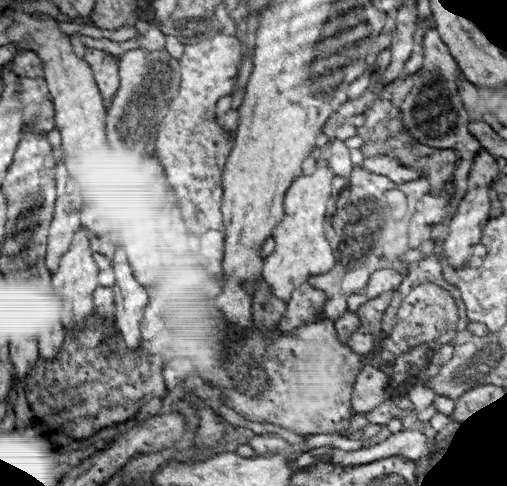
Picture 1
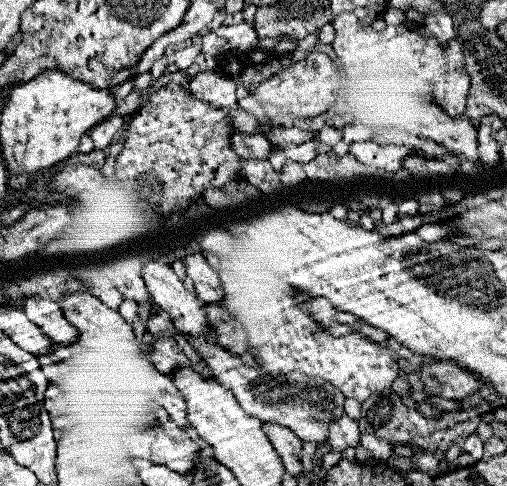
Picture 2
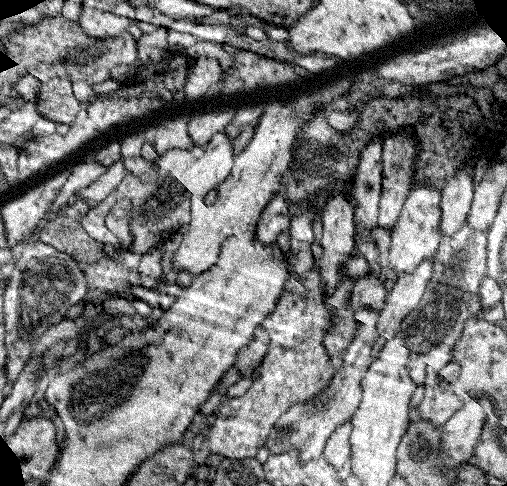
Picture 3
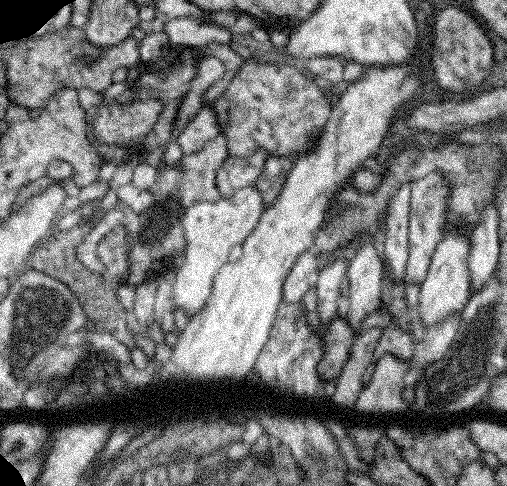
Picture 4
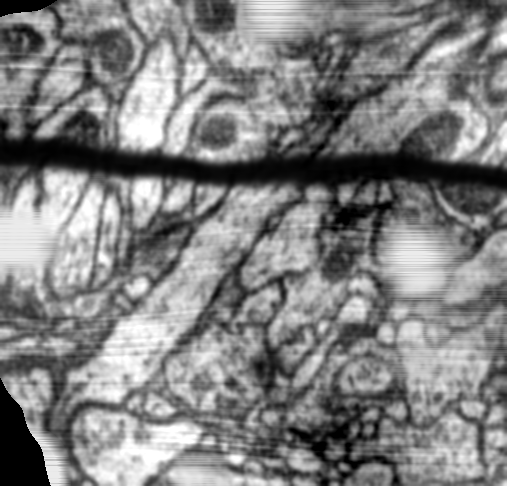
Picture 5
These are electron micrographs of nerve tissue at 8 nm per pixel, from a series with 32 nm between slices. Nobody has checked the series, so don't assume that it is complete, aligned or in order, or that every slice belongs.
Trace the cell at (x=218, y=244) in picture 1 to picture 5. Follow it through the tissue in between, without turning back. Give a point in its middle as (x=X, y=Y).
(x=208, y=192)

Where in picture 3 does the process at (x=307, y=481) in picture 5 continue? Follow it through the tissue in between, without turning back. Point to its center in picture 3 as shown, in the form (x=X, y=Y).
(x=170, y=2)

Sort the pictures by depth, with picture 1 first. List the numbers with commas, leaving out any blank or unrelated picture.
1, 2, 3, 4, 5

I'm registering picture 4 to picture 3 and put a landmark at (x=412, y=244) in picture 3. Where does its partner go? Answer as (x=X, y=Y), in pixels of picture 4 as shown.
(x=438, y=306)

